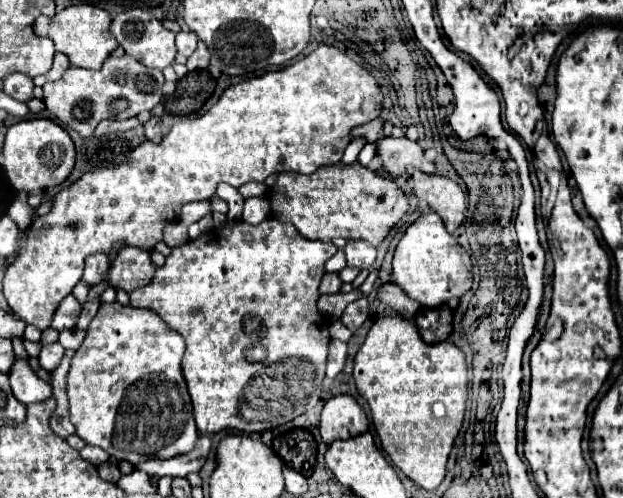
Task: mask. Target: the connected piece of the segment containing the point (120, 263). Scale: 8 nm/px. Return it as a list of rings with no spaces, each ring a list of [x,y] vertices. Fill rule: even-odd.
[[[127,245],[119,251],[117,259],[113,261],[113,267],[111,267],[111,275],[109,275],[109,283],[115,285],[115,289],[123,289],[127,293],[139,289],[139,287],[145,287],[151,283],[155,275],[155,265],[151,261],[151,251],[147,249],[141,249],[141,247],[133,247],[133,245]]]

